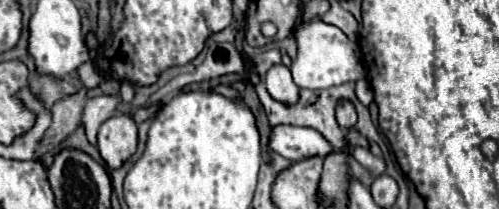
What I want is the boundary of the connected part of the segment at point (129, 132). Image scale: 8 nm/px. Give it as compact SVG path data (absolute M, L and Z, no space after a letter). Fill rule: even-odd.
M113 115L99 129L97 147L111 169L121 167L137 151L137 143L137 125L131 115Z

